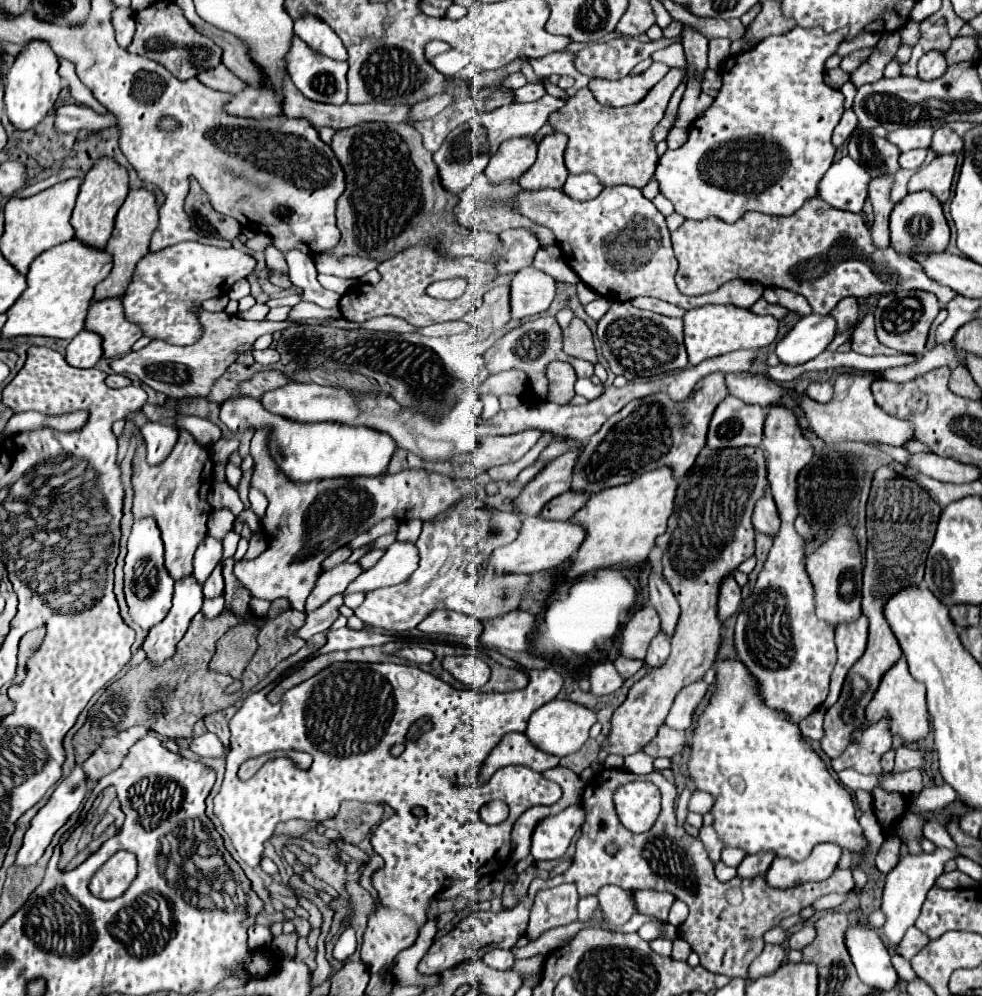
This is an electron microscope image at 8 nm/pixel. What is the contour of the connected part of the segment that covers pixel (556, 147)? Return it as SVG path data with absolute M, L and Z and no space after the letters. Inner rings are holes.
M550 133L538 145L538 159L536 163L522 173L518 179L522 189L546 189L546 187L562 187L566 183L568 171L564 167L564 149L566 149L566 135L564 133Z

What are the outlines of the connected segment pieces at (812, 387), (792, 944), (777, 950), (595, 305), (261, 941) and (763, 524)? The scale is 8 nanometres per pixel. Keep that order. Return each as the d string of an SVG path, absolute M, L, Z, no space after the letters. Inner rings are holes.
M810 383L806 395L818 403L828 403L834 395L834 387L832 383Z
M805 924L789 938L789 947L790 949L802 950L805 946L810 944L815 937L816 930L814 929L814 926Z
M766 943L764 951L750 965L750 979L774 973L784 963L784 957L786 957L786 951L780 945Z
M599 297L591 303L588 303L584 309L586 309L586 313L590 315L592 319L599 321L606 313L606 311L608 311L610 305L611 301L606 301L604 297Z
M252 925L252 927L248 927L247 934L247 943L250 943L252 947L272 943L272 933L270 933L270 927L266 927L266 925Z
M770 491L766 493L764 499L758 501L756 509L754 509L754 517L752 517L752 523L756 527L756 531L768 535L768 537L774 537L774 533L778 531L780 527L780 517L776 513L776 505L772 501L772 495Z

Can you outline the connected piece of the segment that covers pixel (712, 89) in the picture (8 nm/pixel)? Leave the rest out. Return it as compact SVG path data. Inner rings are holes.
M708 69L708 71L704 73L702 91L704 91L706 95L710 95L710 97L716 97L716 95L718 95L718 91L720 91L720 87L722 87L722 77L720 77L720 73L718 73L718 71Z

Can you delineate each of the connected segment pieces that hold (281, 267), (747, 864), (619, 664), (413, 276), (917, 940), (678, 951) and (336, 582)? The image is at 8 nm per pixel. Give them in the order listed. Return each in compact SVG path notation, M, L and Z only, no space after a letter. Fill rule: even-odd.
M270 245L266 249L266 265L278 273L288 273L288 265L284 261L284 255L274 245Z
M760 851L754 855L746 855L744 861L738 867L738 877L756 877L760 873L766 873L772 863L772 851Z
M618 657L616 661L614 661L614 665L616 665L616 669L620 671L620 675L624 677L624 679L628 679L628 677L632 677L642 665L644 665L644 661L642 659L628 659L628 657Z
M412 247L378 265L378 273L382 275L380 283L356 285L350 291L346 291L340 299L340 313L344 319L354 323L362 323L380 315L402 317L414 327L428 327L434 323L454 321L464 317L470 311L470 307L478 299L482 299L482 295L488 291L490 281L486 281L486 277L482 277L480 271L488 271L488 265L476 261L474 257L440 257L440 253L436 253L434 247L428 249ZM454 277L466 279L470 293L464 293L460 299L452 299L452 301L432 299L430 295L426 295L426 287L430 283L440 279L454 279Z
M912 926L906 932L902 939L902 943L896 947L896 953L910 961L910 959L920 951L920 949L924 949L924 947L928 945L928 941L930 941L930 939L924 935L924 933L915 926Z
M678 937L678 939L674 939L672 957L674 957L676 961L687 961L690 953L692 953L692 949L690 949L690 945L688 945L688 943L684 943L680 937Z
M342 563L330 571L324 571L320 575L320 579L316 581L314 591L310 593L308 601L306 601L306 611L314 611L320 605L324 605L332 595L336 593L344 593L346 587L360 575L364 573L364 569L358 563Z

